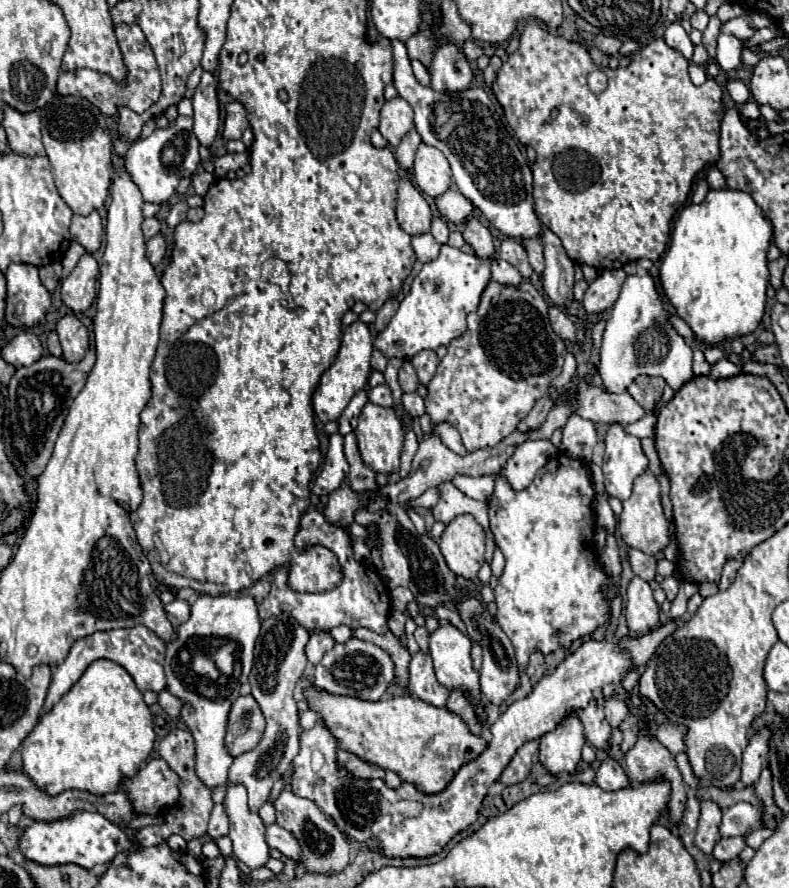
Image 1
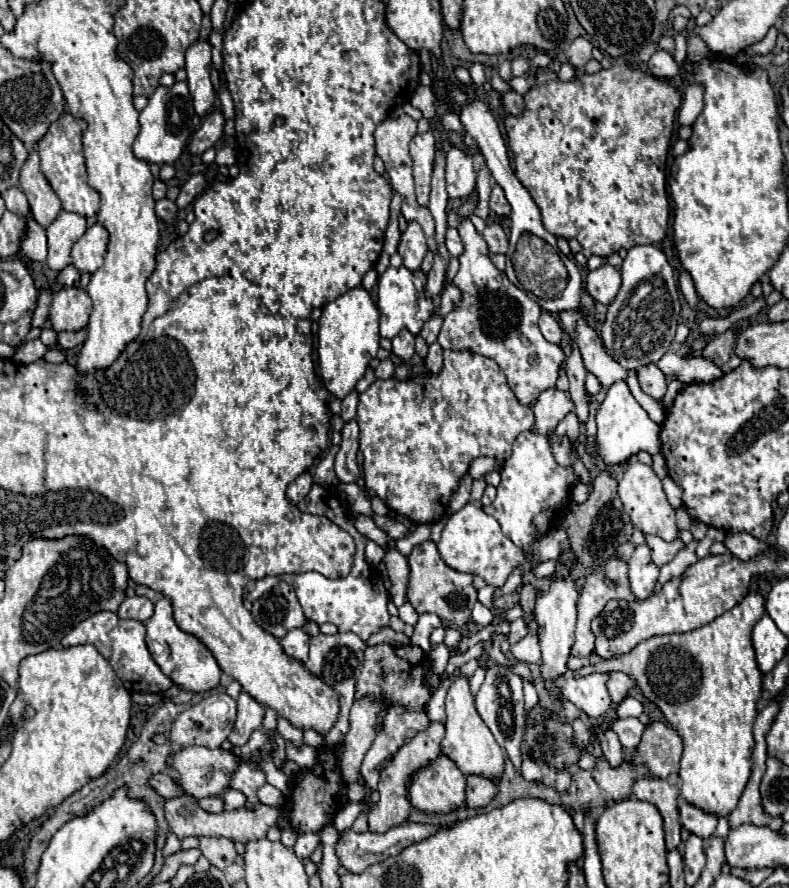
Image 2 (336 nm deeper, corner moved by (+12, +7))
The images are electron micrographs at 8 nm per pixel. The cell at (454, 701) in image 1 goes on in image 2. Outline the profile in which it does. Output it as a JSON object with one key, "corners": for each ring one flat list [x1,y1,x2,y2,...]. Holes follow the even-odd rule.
{"corners":[[430,723,430,727,422,733,418,733,410,743,406,743,398,755,392,759,392,763,380,773,380,783,378,783,378,793,380,801,370,809,368,813,368,829,372,833,384,833,394,825,400,825,402,821,408,819,412,805,408,801,408,785,414,777,416,771,426,767,432,759,440,755,440,743,444,739,444,725,442,723]]}

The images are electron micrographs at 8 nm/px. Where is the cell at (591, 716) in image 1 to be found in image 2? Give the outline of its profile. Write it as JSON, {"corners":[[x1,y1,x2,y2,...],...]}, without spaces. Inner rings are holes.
{"corners":[[612,729,604,731,604,735,600,737,600,747,602,747,604,759,610,763,610,767,620,767,624,763,624,749]]}

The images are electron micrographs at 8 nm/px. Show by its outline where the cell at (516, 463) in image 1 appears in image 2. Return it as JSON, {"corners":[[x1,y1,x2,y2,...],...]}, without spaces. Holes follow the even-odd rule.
{"corners":[[550,387,538,395,536,407,532,409,536,415,534,431,544,435,544,431,554,431,556,423,560,423,560,419,564,419,574,409,574,401,570,399,570,391]]}

